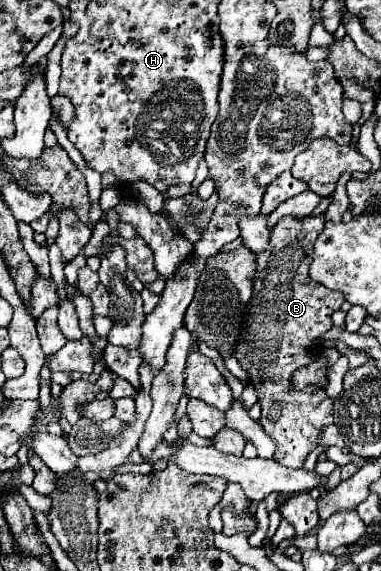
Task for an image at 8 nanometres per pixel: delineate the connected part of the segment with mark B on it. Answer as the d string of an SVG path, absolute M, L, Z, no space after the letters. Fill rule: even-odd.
M320 214L302 220L280 218L270 230L268 248L256 254L254 292L244 316L246 326L234 346L234 356L246 370L248 384L254 386L262 406L260 424L276 440L276 460L290 468L304 466L306 456L318 446L320 430L334 422L334 398L326 394L326 388L318 384L302 390L292 388L294 372L314 362L316 342L334 326L330 314L340 310L344 302L342 294L326 290L308 278L314 242L322 226L324 216Z

